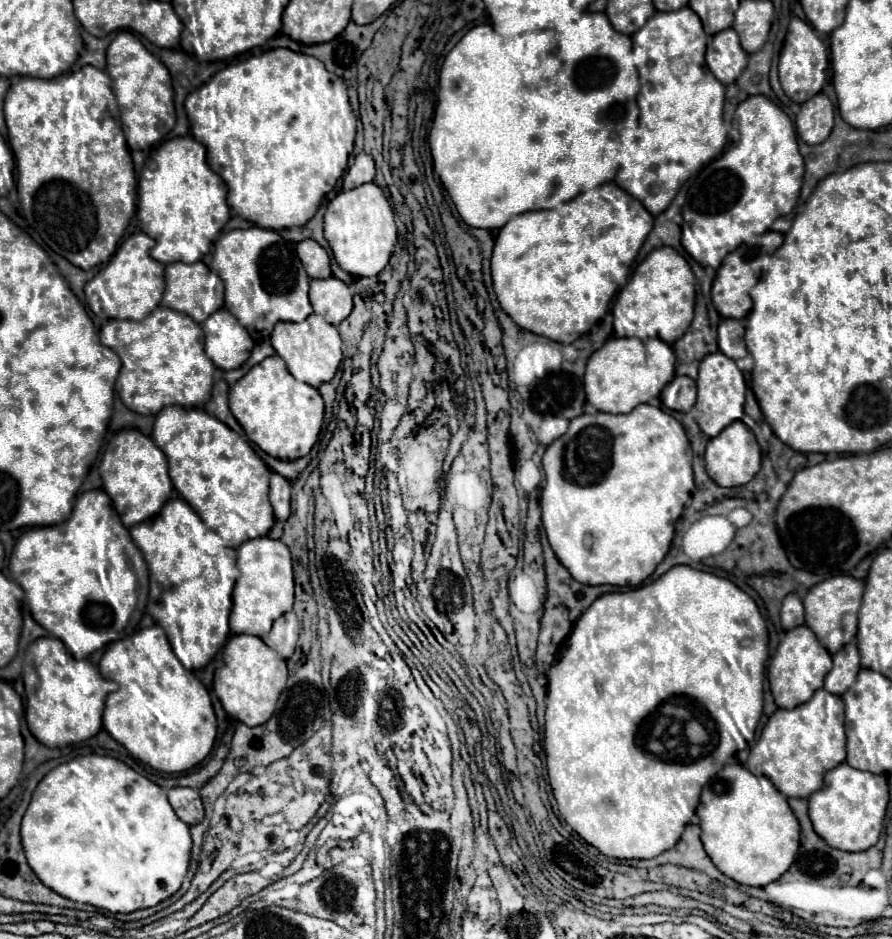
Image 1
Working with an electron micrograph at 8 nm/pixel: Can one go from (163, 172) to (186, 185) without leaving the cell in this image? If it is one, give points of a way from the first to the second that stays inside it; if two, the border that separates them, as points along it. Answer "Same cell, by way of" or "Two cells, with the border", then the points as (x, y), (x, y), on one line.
Same cell, by way of (173, 183)

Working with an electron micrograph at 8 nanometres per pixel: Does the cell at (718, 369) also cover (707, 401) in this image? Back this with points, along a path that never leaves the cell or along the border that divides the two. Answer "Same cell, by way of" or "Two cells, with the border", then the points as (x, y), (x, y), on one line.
Same cell, by way of (723, 383), (707, 391)

